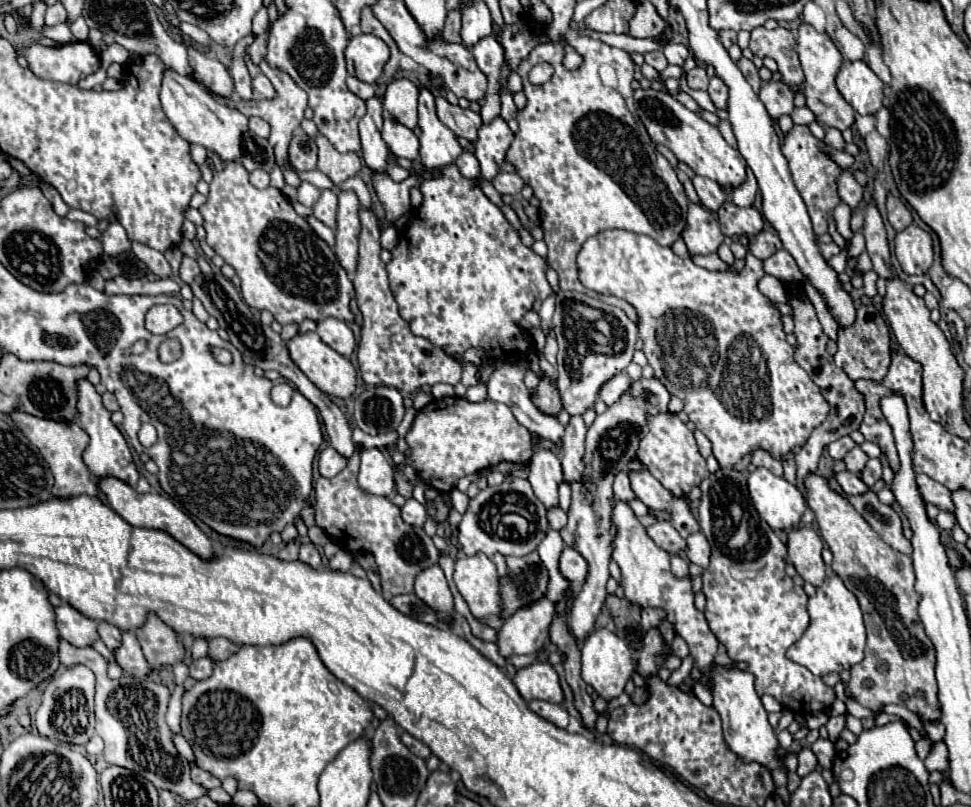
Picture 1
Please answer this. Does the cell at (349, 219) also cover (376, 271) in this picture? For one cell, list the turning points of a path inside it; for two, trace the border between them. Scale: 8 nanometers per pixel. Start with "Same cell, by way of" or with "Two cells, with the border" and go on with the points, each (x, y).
Two cells, with the border (352, 274), (355, 272), (358, 264), (359, 236), (361, 233), (361, 208)

